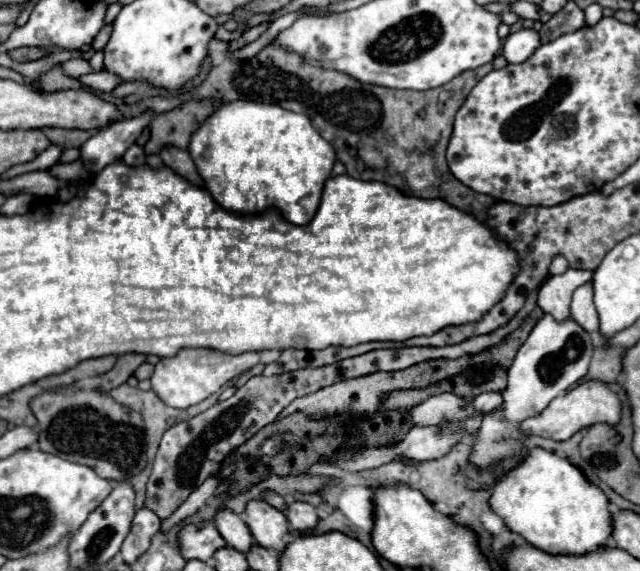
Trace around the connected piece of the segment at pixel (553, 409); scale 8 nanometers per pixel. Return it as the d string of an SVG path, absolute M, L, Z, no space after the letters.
M589 380L579 384L575 390L569 390L563 396L557 396L547 410L543 410L539 416L533 416L529 420L525 420L521 424L523 434L539 434L543 438L551 438L551 440L567 440L571 438L575 432L595 426L599 422L603 424L617 424L621 420L621 400L619 396L605 384L599 380Z

